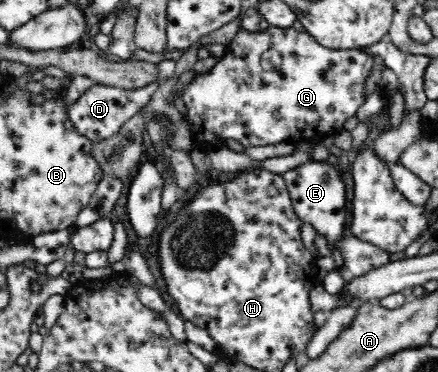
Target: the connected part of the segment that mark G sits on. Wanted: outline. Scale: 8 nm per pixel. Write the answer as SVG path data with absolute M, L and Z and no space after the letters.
M268 27L264 31L246 31L240 28L234 38L229 43L224 56L214 64L209 71L195 73L191 82L182 92L182 100L185 102L186 114L185 123L188 130L194 136L197 144L204 148L214 148L221 144L221 141L236 140L244 147L249 146L268 146L268 144L278 144L278 142L288 142L288 144L299 145L301 142L312 143L317 145L321 143L324 136L336 135L347 118L355 116L355 112L364 104L366 95L364 94L364 82L370 75L371 68L374 64L373 57L366 54L361 49L334 50L322 46L315 41L314 37L306 32L298 32L293 27L280 28Z

